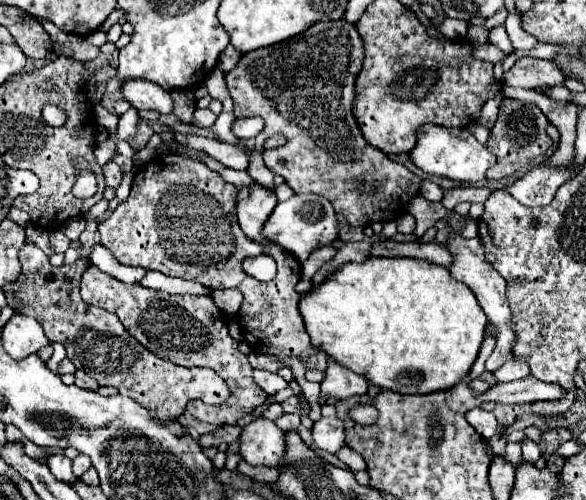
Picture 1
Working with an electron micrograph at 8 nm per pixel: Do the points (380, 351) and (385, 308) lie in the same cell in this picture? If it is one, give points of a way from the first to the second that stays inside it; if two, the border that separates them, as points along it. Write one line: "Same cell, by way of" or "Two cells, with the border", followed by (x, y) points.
Same cell, by way of (376, 330)

